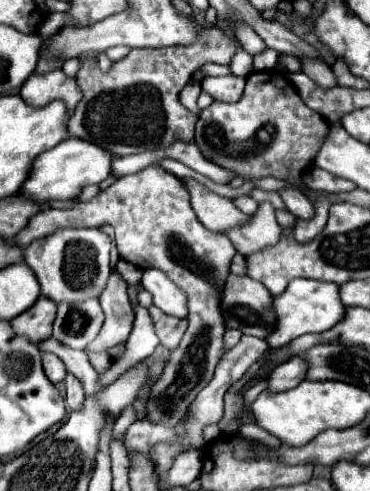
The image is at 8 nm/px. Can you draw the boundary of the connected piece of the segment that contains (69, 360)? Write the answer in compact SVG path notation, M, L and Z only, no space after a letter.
M45 339L43 343L37 343L39 351L49 351L49 353L55 353L67 367L69 373L73 373L81 383L83 383L83 389L85 389L85 395L95 395L97 391L101 391L103 387L97 383L99 381L99 375L97 371L91 367L85 351L75 351L71 347L63 347L63 343L59 343L57 339Z

